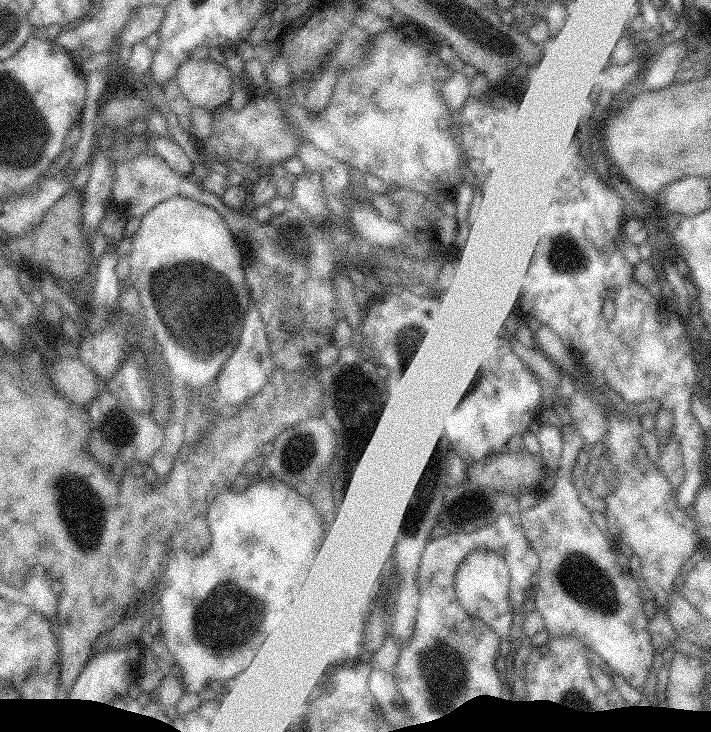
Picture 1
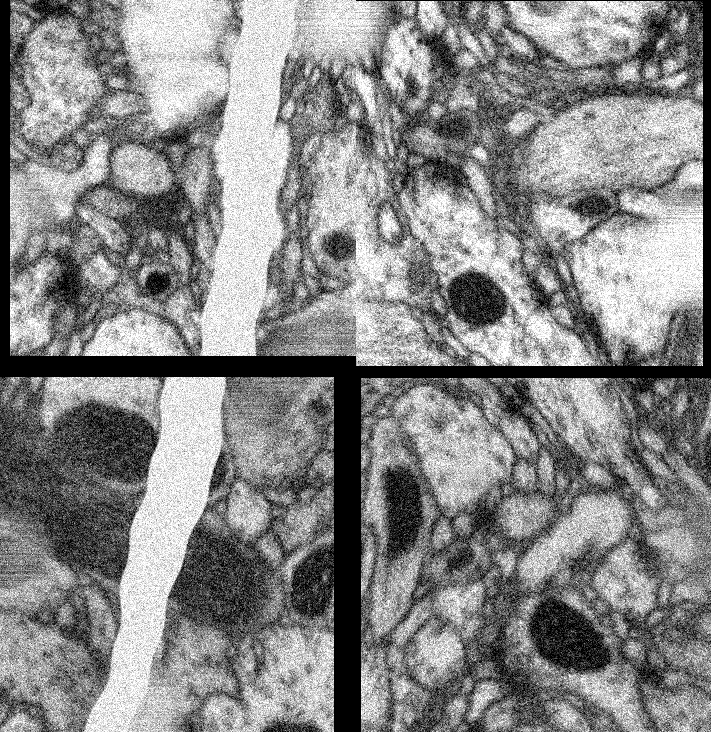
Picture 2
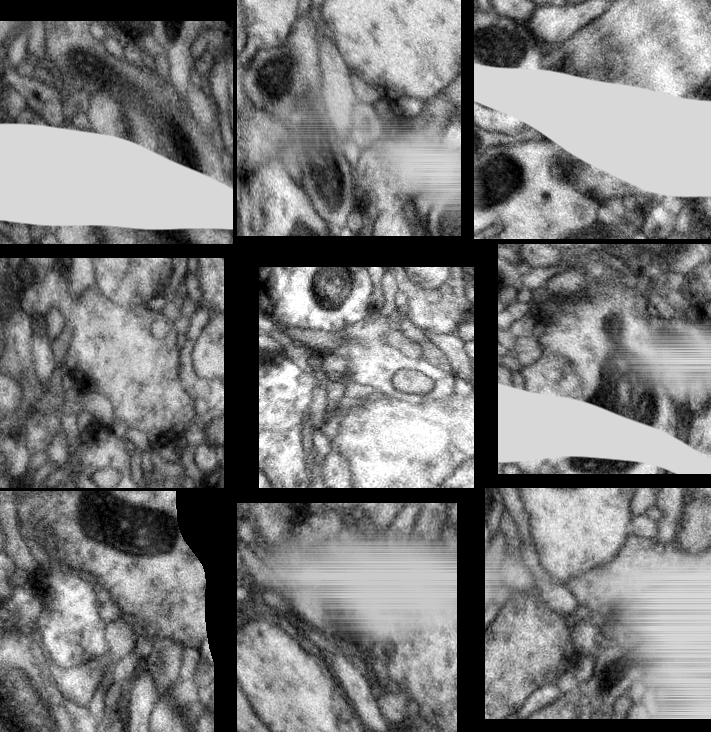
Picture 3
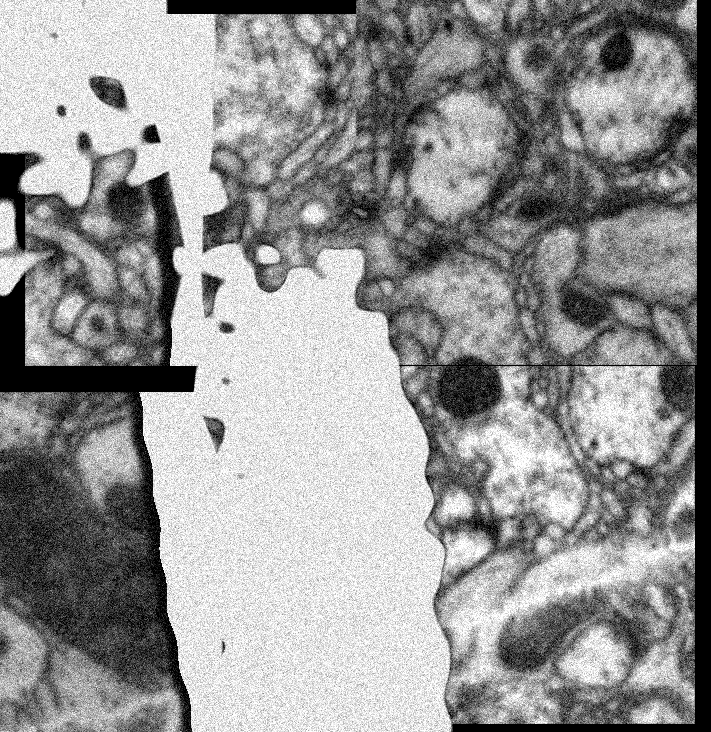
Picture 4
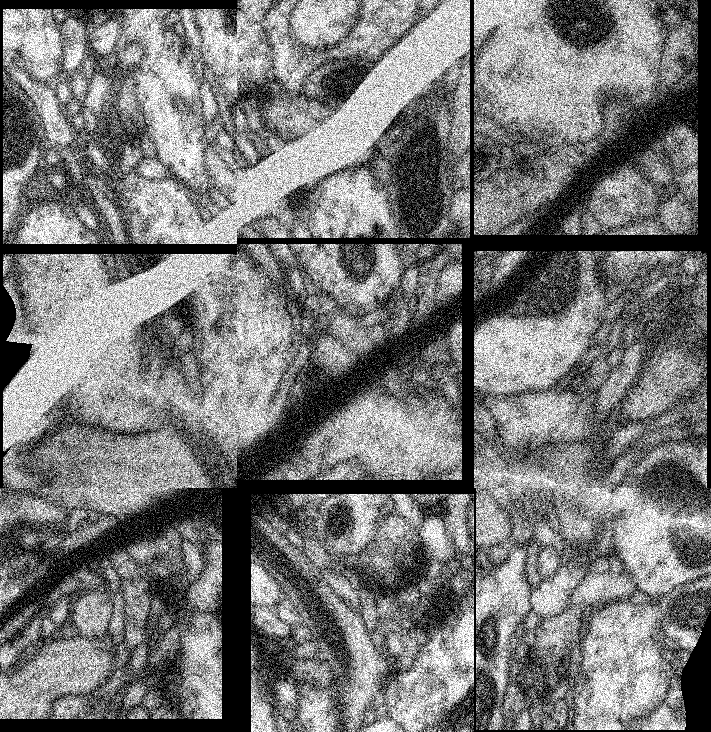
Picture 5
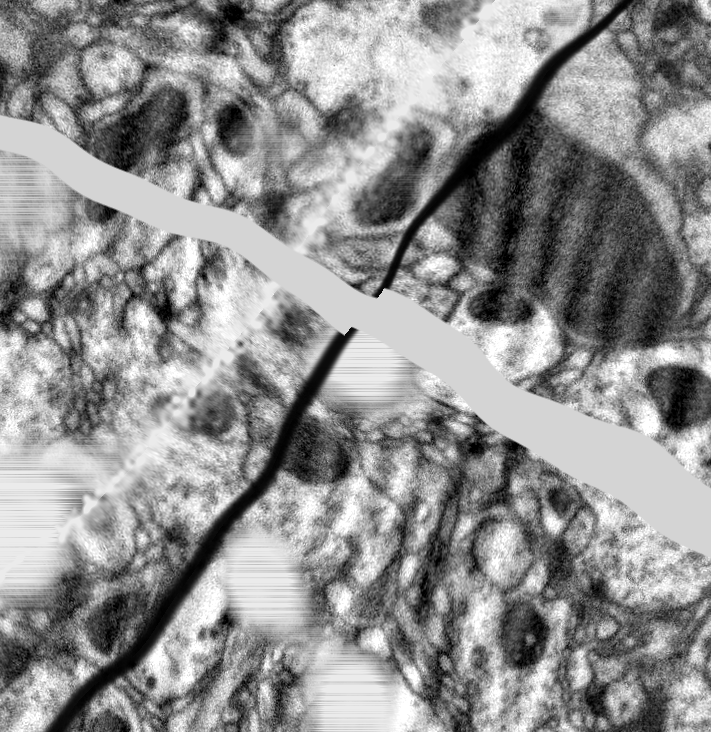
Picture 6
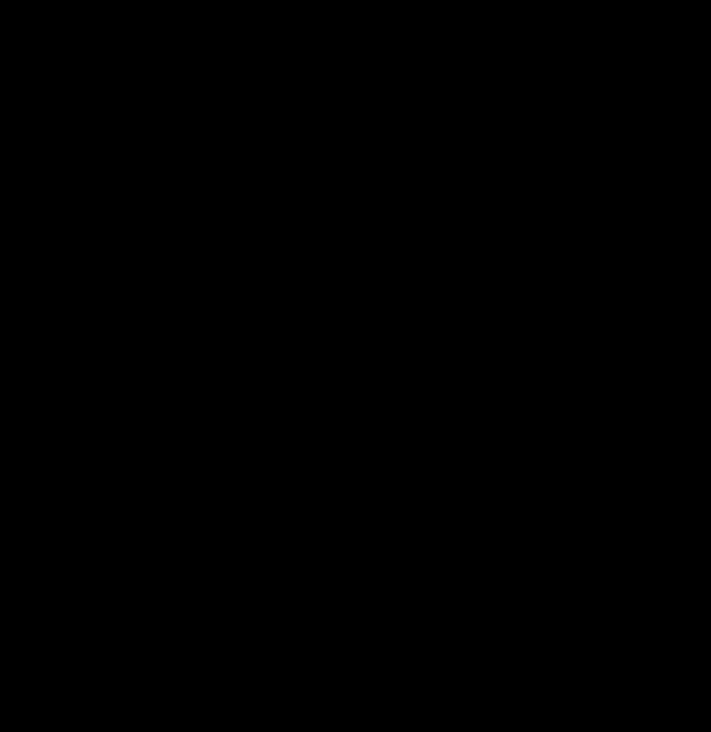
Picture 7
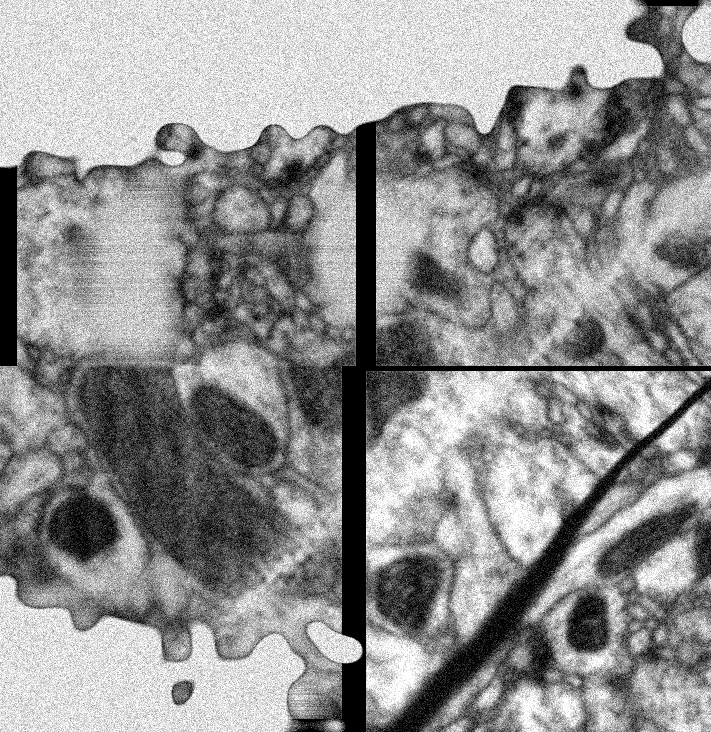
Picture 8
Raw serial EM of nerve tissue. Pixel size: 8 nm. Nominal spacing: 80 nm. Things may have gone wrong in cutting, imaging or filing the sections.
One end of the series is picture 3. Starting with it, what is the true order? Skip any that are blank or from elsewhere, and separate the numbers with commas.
3, 5, 1, 2, 8, 4, 6

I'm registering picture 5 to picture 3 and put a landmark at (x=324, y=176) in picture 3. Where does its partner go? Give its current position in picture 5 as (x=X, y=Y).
(x=423, y=198)

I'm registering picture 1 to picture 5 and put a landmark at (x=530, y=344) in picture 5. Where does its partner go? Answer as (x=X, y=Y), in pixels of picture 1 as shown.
(x=165, y=238)

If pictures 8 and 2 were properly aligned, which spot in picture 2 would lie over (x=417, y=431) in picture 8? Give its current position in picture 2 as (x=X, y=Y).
(x=323, y=401)

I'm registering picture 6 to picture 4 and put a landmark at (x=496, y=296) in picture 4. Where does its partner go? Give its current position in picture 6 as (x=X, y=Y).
(x=183, y=497)

